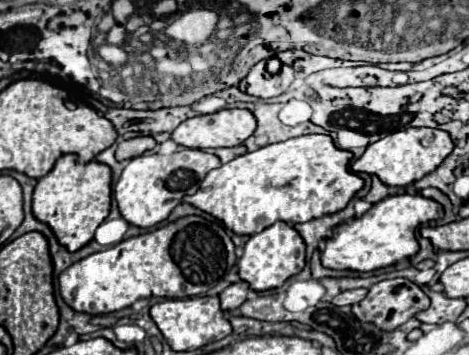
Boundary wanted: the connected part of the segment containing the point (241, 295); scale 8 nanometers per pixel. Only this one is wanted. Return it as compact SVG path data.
M244 280L236 282L236 284L230 284L224 292L220 292L220 304L222 304L222 310L234 310L238 308L246 298L248 298L248 284Z

